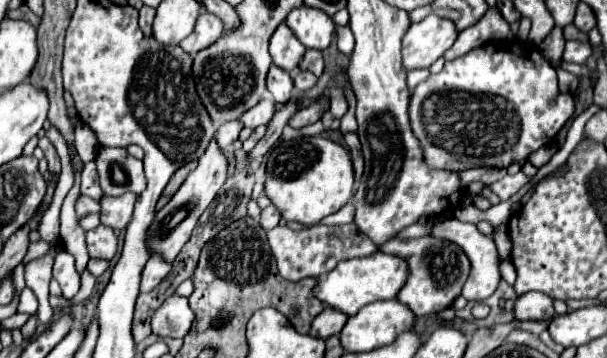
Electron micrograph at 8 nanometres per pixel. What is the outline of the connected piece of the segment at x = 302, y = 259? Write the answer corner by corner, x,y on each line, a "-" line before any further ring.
356,224
312,226
300,232
290,230
288,226
276,226
268,232
268,242
276,258
280,276
292,282
298,282
306,276
318,278
320,274
330,272
340,260
348,260
356,256
370,256
378,250
378,246
366,234
360,234
360,230
356,230

